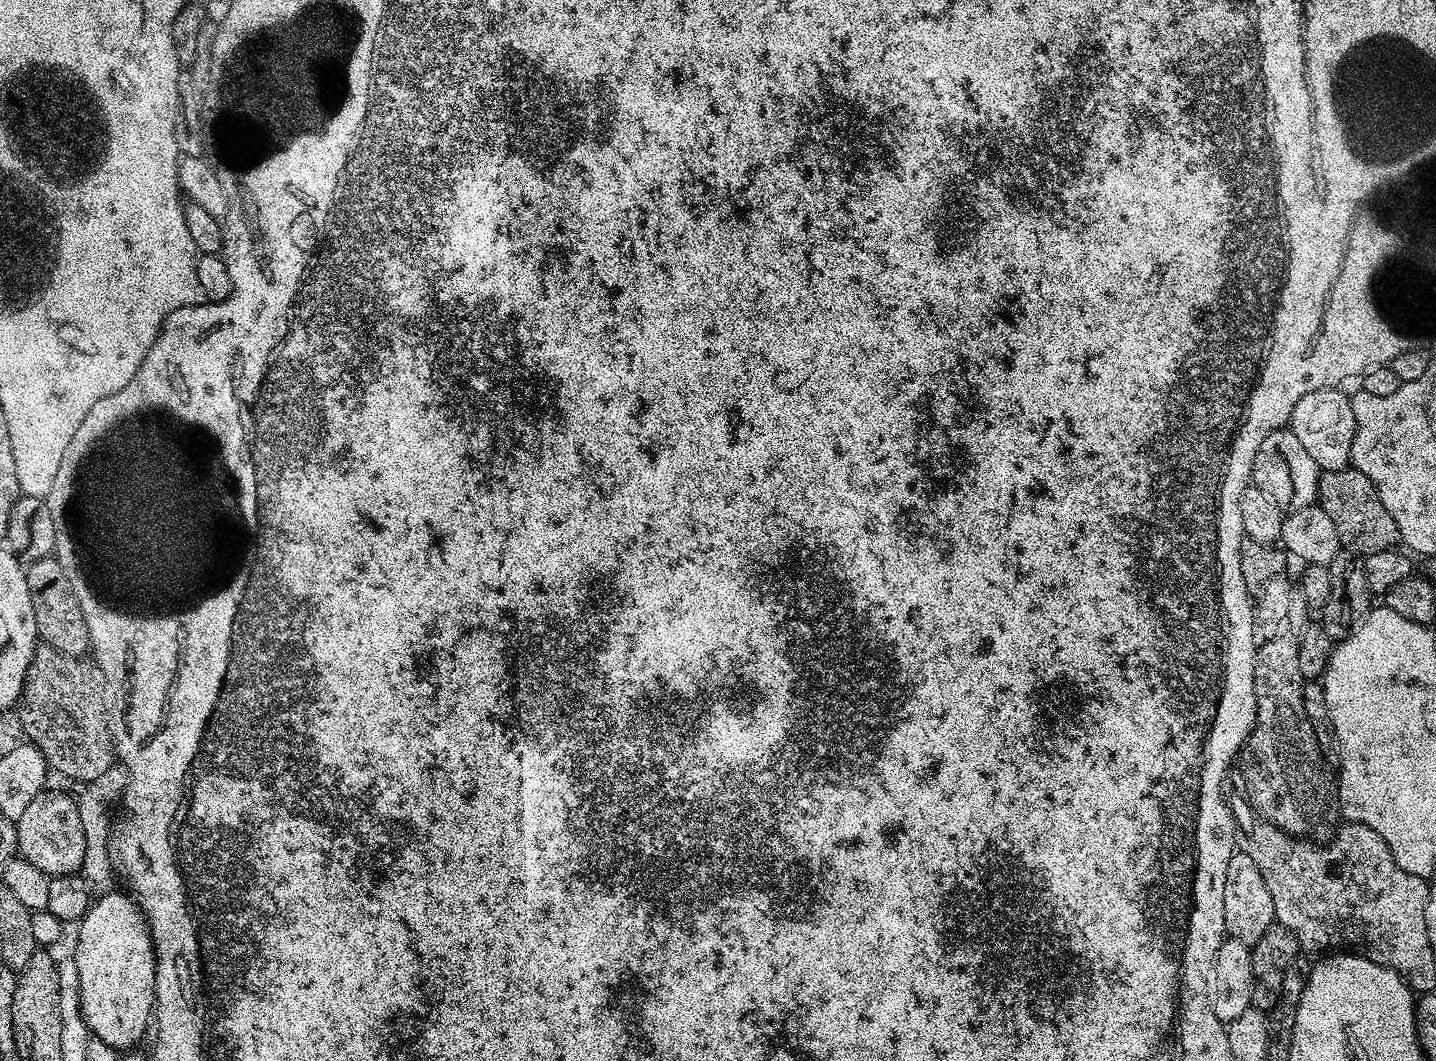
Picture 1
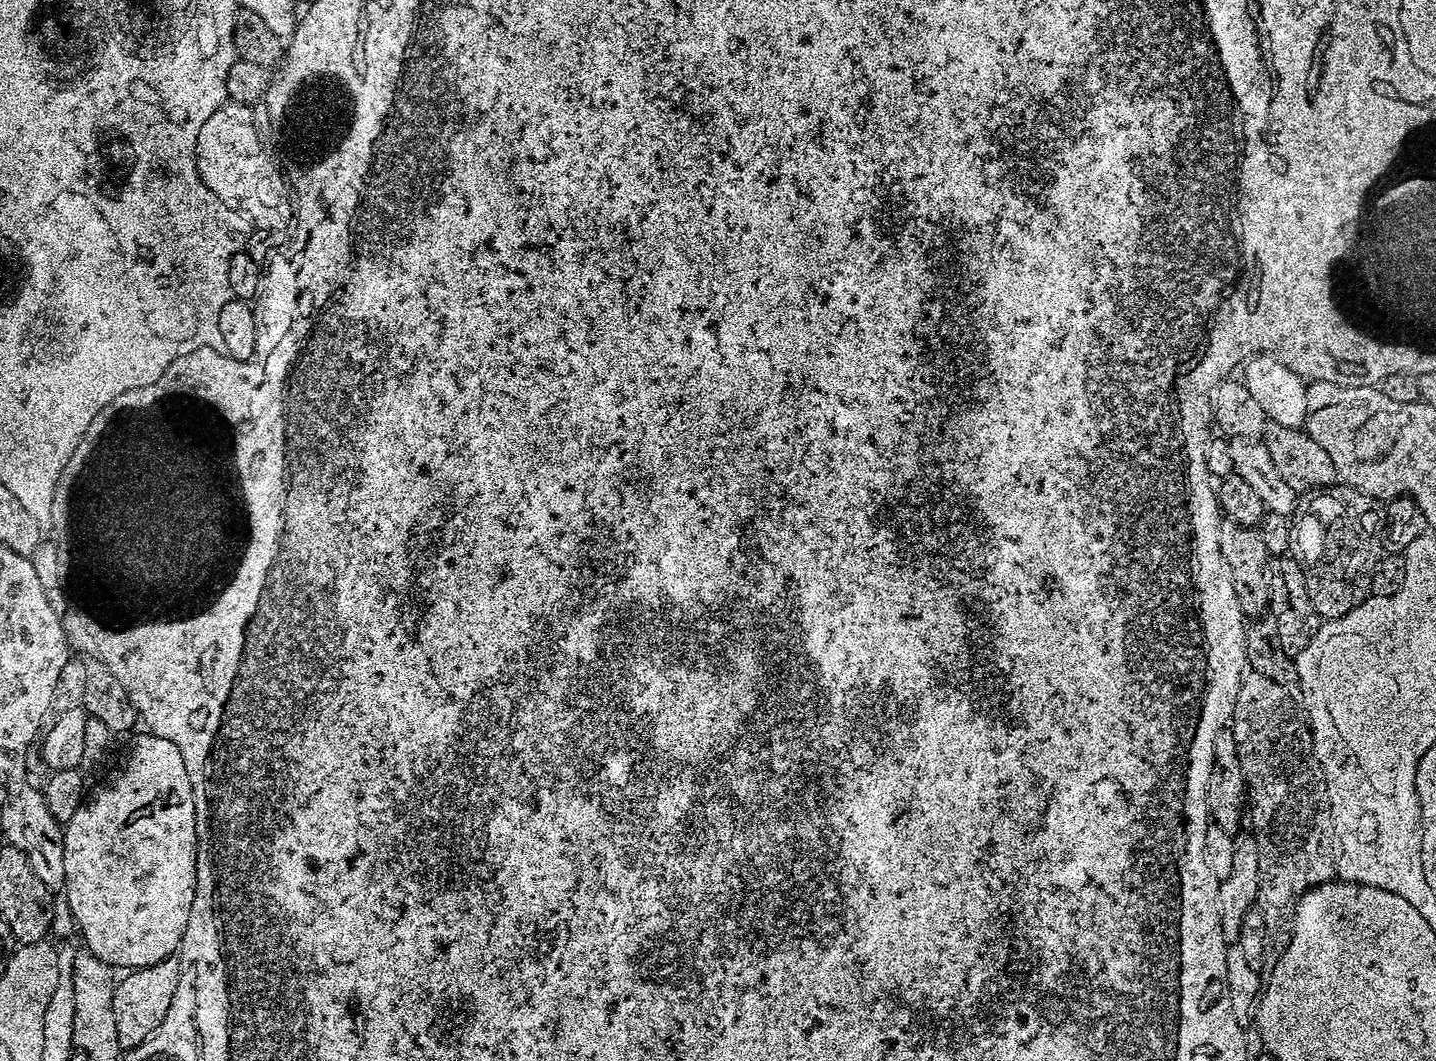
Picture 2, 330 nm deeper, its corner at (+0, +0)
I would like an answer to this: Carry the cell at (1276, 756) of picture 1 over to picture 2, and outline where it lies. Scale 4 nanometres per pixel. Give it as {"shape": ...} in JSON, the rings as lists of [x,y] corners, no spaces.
{"shape":[[[1249,671],[1240,681],[1238,698],[1234,702],[1234,710],[1232,711],[1232,718],[1230,721],[1230,735],[1232,743],[1236,746],[1236,757],[1240,763],[1240,769],[1242,770],[1242,778],[1244,779],[1244,786],[1247,794],[1246,800],[1247,803],[1252,806],[1252,812],[1250,808],[1250,820],[1252,816],[1250,835],[1258,846],[1258,870],[1260,871],[1260,881],[1258,882],[1258,894],[1256,895],[1255,907],[1260,909],[1262,918],[1266,922],[1266,934],[1268,935],[1268,945],[1264,951],[1264,963],[1262,965],[1265,973],[1272,972],[1274,966],[1278,966],[1282,954],[1286,954],[1286,946],[1290,946],[1290,938],[1292,937],[1290,913],[1293,911],[1296,901],[1299,900],[1301,896],[1306,895],[1312,888],[1318,887],[1319,884],[1333,883],[1334,877],[1336,876],[1336,858],[1338,855],[1336,824],[1332,820],[1332,807],[1328,801],[1328,791],[1326,790],[1324,775],[1320,769],[1320,764],[1316,761],[1316,755],[1312,749],[1312,730],[1307,719],[1298,711],[1297,701],[1295,699],[1292,701],[1288,696],[1291,696],[1289,689],[1278,686],[1278,682],[1270,682],[1270,678],[1266,678],[1262,674]]]}

